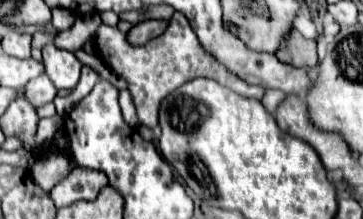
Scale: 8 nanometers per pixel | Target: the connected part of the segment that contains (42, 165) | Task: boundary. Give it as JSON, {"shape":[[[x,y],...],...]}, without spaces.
{"shape":[[[59,154],[59,156],[49,156],[47,160],[37,160],[31,166],[31,176],[35,184],[43,186],[45,192],[49,192],[59,180],[63,180],[69,170],[73,168],[69,154]]]}

